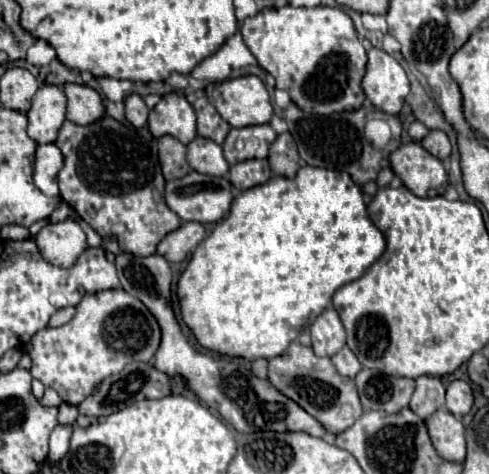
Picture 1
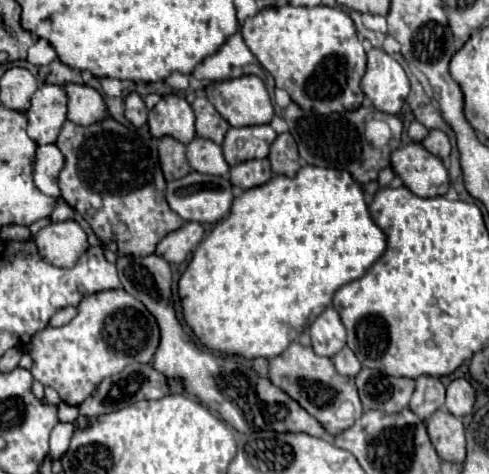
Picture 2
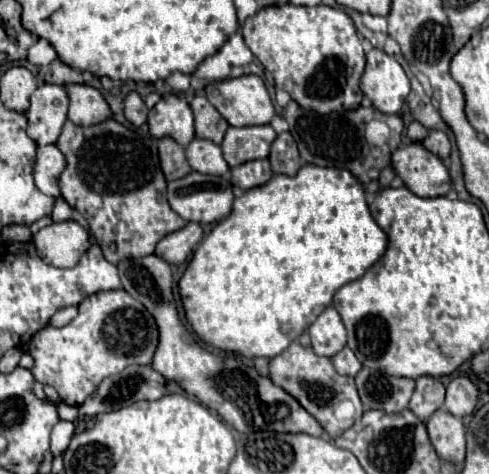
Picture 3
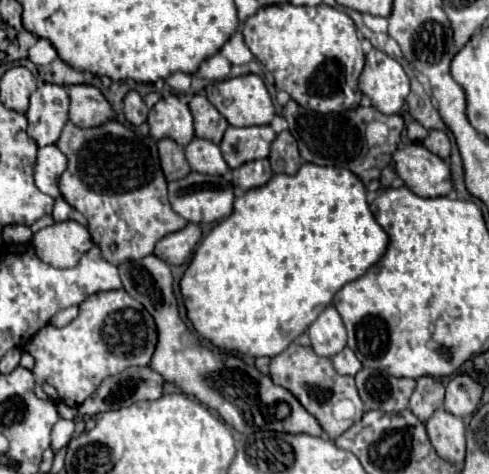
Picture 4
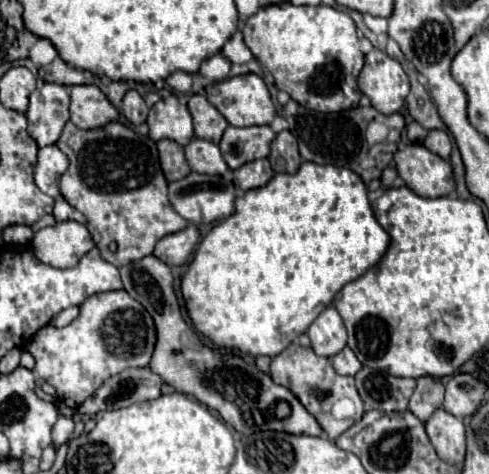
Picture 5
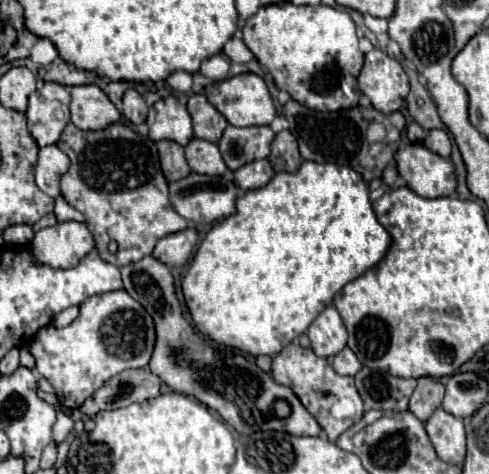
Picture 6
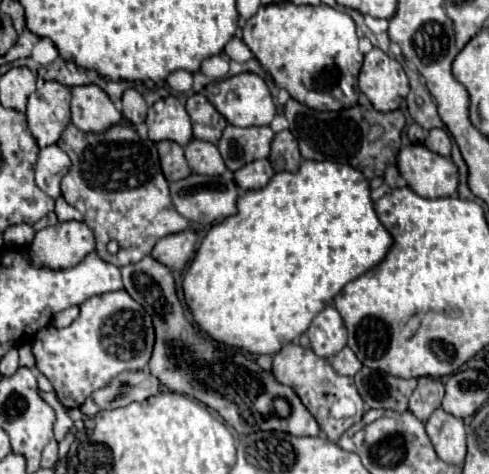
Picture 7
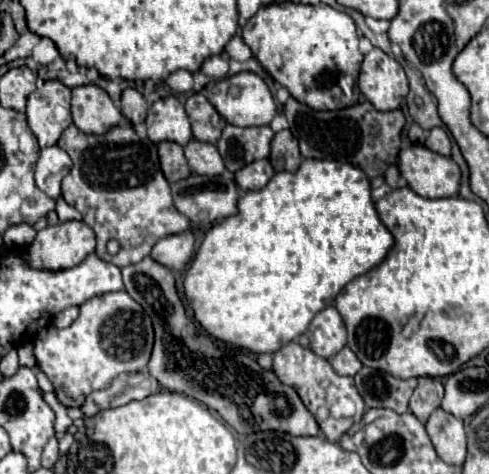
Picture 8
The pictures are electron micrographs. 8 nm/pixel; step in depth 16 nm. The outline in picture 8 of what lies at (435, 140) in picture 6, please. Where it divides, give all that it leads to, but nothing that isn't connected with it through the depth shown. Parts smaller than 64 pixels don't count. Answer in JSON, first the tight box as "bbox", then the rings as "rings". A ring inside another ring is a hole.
{"bbox":[424,128,450,156],"rings":[[[432,128],[428,132],[428,138],[426,138],[424,144],[432,152],[438,152],[442,156],[450,156],[450,138],[448,138],[448,134],[442,128]]]}

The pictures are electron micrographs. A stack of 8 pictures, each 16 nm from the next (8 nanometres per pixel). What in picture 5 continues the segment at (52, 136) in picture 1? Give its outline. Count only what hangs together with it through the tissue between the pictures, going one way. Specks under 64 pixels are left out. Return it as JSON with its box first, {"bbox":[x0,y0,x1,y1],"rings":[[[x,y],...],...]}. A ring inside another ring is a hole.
{"bbox":[26,84,70,146],"rings":[[[44,84],[42,88],[30,94],[30,104],[26,112],[28,132],[38,142],[38,146],[58,142],[62,128],[70,120],[68,104],[70,104],[68,86]]]}

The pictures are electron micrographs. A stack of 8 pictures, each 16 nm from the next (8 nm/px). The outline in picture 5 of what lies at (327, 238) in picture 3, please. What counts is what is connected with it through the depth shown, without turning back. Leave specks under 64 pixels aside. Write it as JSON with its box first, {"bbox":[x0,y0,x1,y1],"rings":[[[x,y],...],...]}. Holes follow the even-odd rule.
{"bbox":[182,162,390,356],"rings":[[[304,162],[300,166],[300,170],[296,174],[276,174],[266,186],[256,188],[256,190],[248,190],[244,196],[236,198],[236,212],[228,218],[224,218],[222,222],[218,222],[208,234],[206,238],[200,242],[194,260],[190,262],[184,278],[182,278],[182,294],[184,294],[184,302],[188,308],[188,314],[196,326],[196,330],[204,336],[208,336],[214,344],[224,346],[224,348],[236,348],[240,352],[246,352],[250,356],[276,356],[280,354],[290,342],[294,342],[300,334],[304,334],[308,330],[308,326],[312,324],[312,320],[316,320],[316,316],[332,304],[332,298],[338,290],[342,290],[344,284],[356,280],[358,276],[362,276],[368,268],[372,268],[374,264],[380,262],[380,258],[386,254],[390,244],[390,236],[388,232],[378,224],[372,206],[368,202],[368,188],[364,184],[364,180],[350,168],[342,168],[342,166],[334,166],[334,164],[314,164],[314,162]]]}

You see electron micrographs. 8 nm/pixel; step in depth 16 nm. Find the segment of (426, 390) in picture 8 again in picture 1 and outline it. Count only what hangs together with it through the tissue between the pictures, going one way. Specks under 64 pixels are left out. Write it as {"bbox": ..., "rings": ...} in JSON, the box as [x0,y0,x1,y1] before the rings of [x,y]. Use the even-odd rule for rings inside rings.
{"bbox":[410,376,444,420],"rings":[[[420,376],[416,378],[416,390],[410,400],[410,410],[426,420],[432,412],[444,406],[444,384],[440,378],[434,376]]]}

